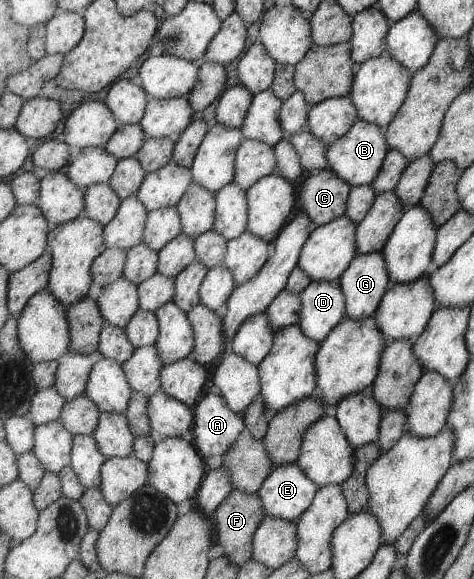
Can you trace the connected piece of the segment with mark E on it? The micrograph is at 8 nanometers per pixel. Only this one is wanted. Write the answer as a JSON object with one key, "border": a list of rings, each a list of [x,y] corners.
{"border":[[[294,462],[274,468],[258,492],[267,515],[294,522],[308,511],[318,490],[318,484]]]}

